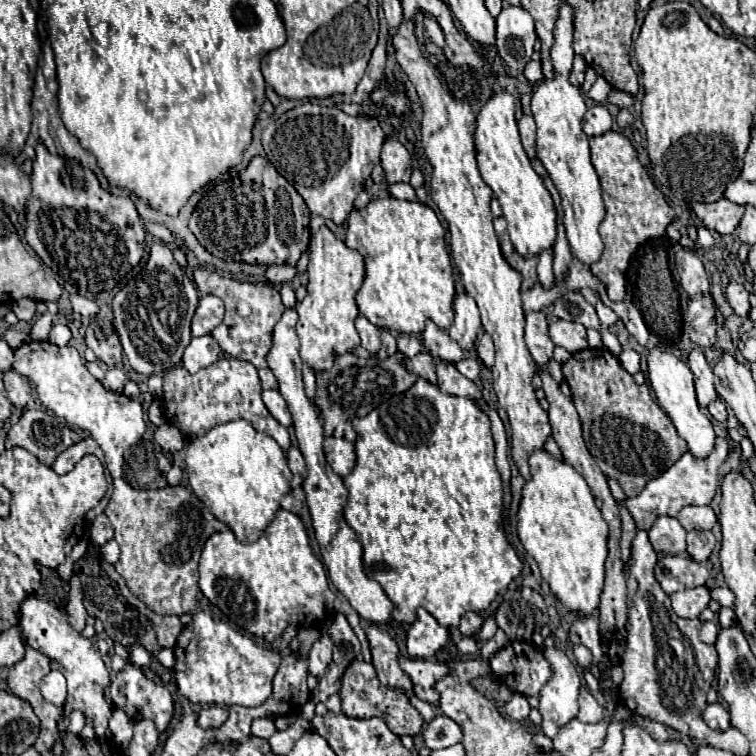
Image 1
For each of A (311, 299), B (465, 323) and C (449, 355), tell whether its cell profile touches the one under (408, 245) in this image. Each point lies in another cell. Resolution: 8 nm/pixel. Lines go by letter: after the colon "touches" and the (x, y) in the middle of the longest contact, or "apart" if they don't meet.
A: touches (364, 273)
B: touches (453, 312)
C: touches (434, 324)

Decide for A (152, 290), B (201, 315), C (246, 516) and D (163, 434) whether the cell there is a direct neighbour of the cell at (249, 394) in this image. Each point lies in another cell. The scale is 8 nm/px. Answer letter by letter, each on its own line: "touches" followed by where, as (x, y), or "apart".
A: touches (170, 368)
B: apart
C: touches (246, 422)
D: touches (178, 429)

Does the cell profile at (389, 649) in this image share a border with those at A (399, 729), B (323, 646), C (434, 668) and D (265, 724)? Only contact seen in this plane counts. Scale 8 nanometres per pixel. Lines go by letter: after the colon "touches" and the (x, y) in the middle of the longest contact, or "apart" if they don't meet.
A: touches (384, 684)
B: apart
C: touches (406, 673)
D: apart

